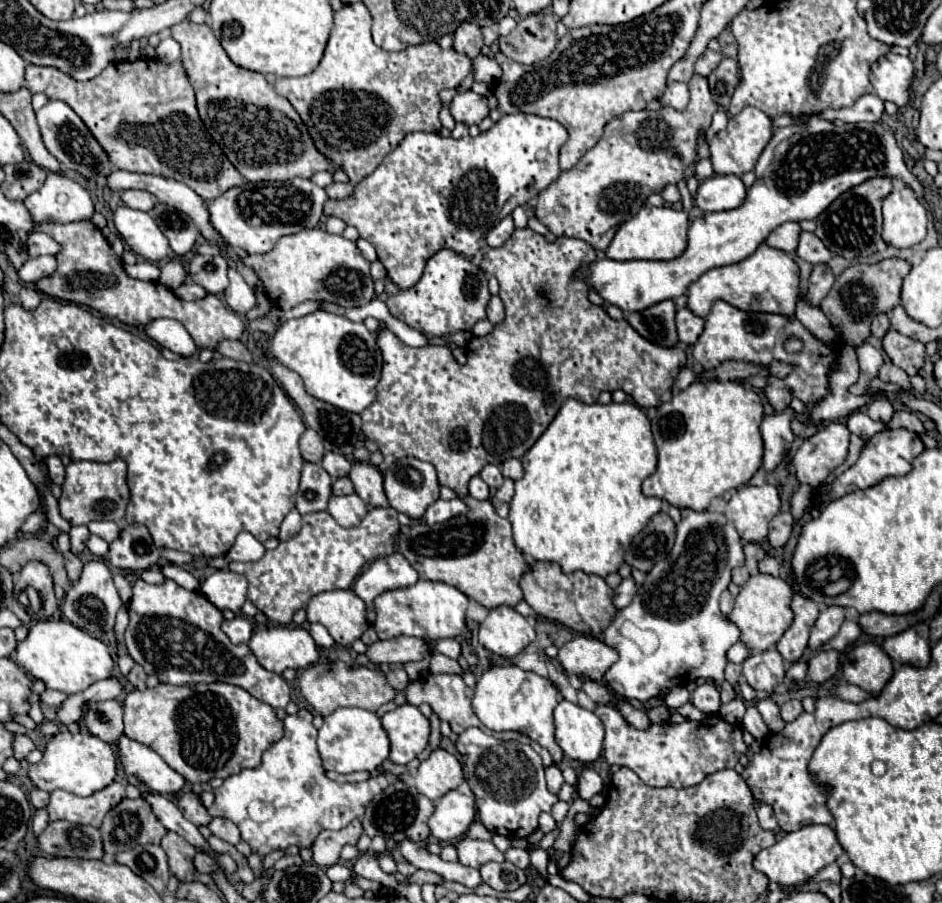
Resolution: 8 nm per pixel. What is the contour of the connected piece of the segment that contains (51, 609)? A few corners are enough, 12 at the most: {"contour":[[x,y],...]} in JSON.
{"contour":[[29,561],[17,575],[29,609],[45,617],[57,611],[53,577],[41,561]]}

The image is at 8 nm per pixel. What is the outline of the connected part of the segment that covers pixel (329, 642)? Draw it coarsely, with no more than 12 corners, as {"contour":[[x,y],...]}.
{"contour":[[313,623],[309,633],[319,647],[333,647],[333,637],[323,625]]}

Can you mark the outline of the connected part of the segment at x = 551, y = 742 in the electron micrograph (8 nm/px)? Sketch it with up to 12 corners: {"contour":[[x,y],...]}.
{"contour":[[517,665],[491,667],[473,711],[491,731],[519,731],[549,749],[559,689]]}

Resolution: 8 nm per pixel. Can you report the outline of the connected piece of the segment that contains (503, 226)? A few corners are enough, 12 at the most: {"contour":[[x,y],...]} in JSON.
{"contour":[[505,217],[487,233],[489,247],[501,247],[515,231],[513,219]]}

